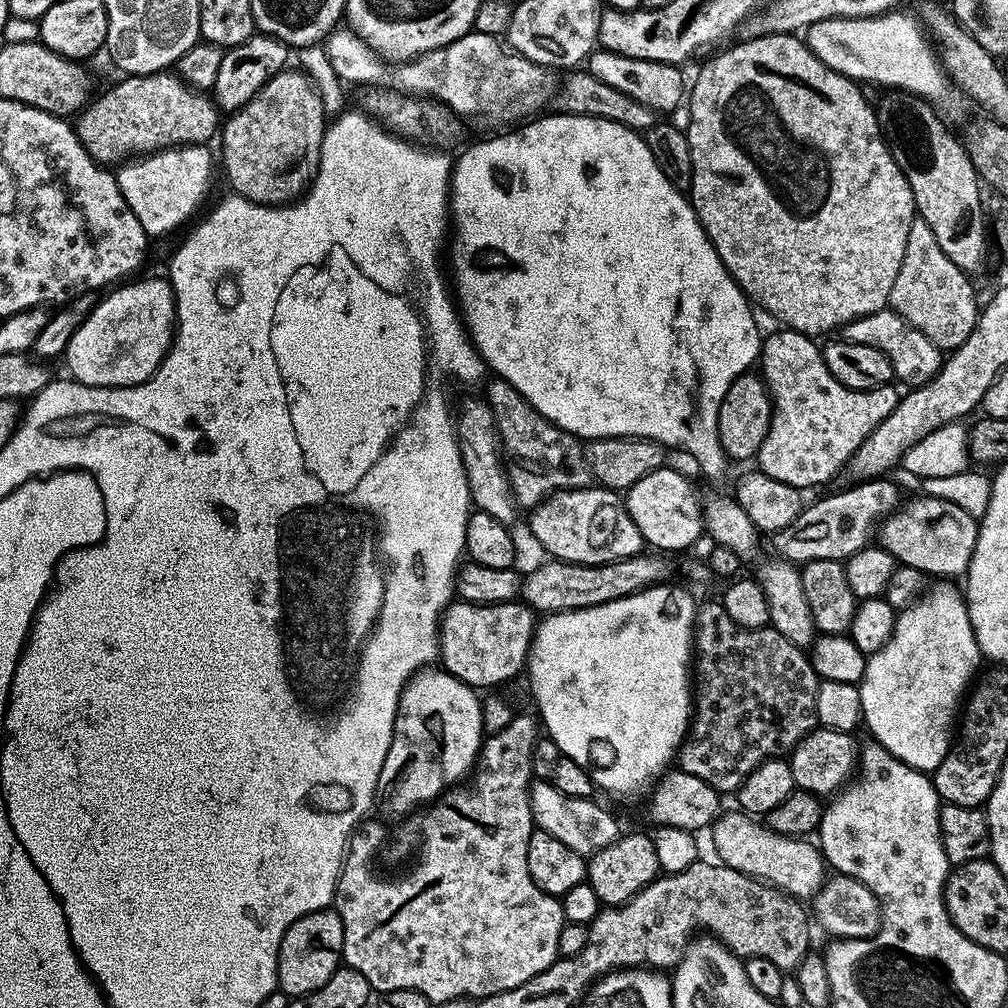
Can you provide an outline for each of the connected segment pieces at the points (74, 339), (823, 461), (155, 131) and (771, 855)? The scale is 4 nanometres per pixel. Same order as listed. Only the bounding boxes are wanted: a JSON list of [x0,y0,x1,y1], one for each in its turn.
[[62,279,176,388],[758,330,898,490],[74,71,222,166],[710,818,826,902]]

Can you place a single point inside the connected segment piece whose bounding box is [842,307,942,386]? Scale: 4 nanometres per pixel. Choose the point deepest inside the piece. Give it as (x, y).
(915, 360)

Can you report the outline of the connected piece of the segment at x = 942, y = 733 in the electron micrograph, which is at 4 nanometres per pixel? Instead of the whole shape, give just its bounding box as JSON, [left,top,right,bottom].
[858,582,982,774]

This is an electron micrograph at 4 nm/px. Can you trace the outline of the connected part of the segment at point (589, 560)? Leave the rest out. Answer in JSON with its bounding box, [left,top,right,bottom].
[528,486,646,564]

